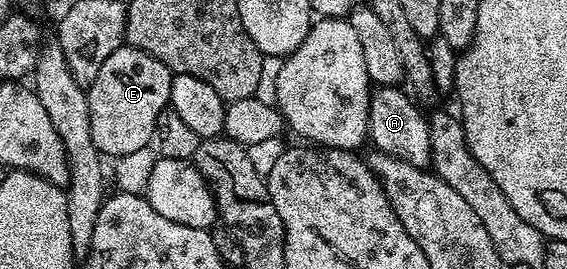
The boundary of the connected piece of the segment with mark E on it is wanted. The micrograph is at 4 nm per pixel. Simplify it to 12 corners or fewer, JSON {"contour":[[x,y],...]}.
{"contour":[[123,45],[88,89],[95,148],[151,146],[172,73]]}

